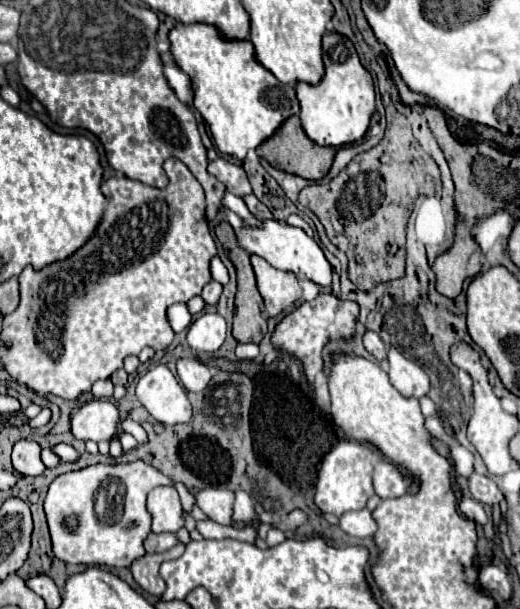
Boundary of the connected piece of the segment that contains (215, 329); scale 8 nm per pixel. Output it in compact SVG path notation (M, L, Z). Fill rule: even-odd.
M217 312L201 314L187 332L187 344L197 352L213 354L225 342L225 320Z

